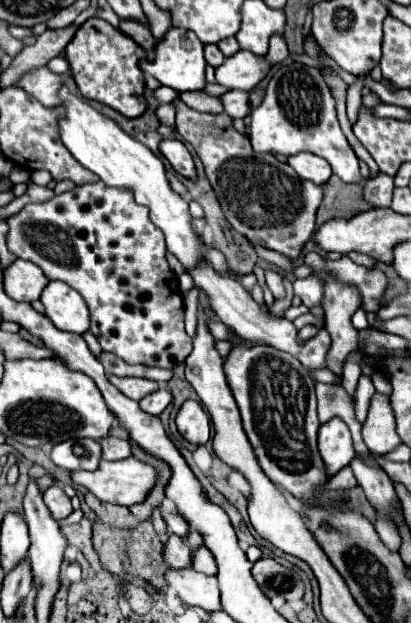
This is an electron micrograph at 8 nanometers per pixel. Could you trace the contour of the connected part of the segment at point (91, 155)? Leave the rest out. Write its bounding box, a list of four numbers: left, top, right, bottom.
[59,88,257,290]

